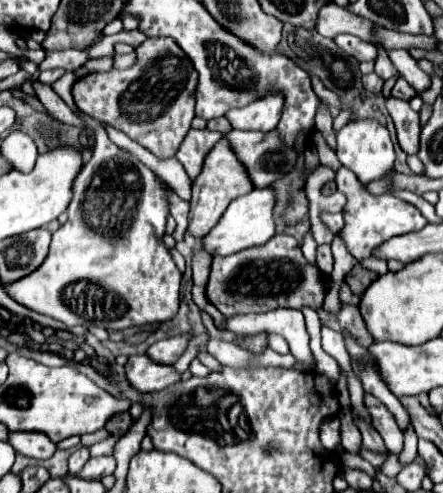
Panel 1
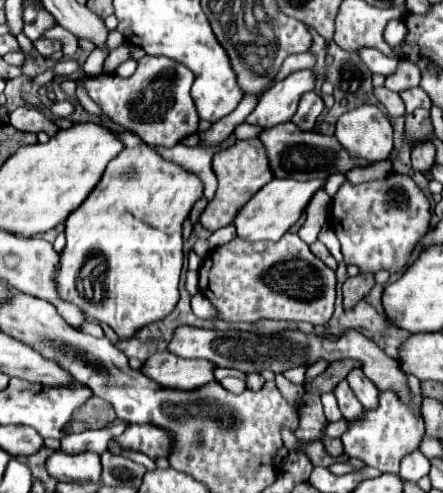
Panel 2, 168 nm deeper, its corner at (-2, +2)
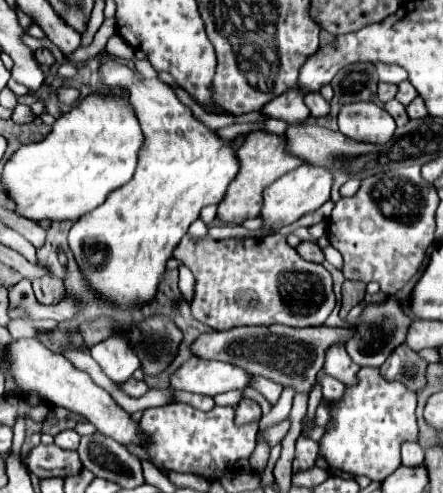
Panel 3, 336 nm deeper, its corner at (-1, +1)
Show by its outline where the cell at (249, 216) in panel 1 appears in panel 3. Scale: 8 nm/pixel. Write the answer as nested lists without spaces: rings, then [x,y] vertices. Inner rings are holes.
[[[307,163],[279,177],[271,187],[265,189],[265,195],[263,195],[265,197],[263,211],[261,211],[261,217],[265,219],[263,231],[277,231],[285,225],[295,223],[299,217],[317,211],[325,201],[331,199],[331,187],[333,187],[331,171],[323,167],[309,167]]]

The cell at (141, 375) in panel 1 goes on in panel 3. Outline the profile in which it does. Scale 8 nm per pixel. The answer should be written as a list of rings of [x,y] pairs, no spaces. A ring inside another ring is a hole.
[[[191,359],[173,377],[171,387],[189,393],[217,395],[225,391],[243,391],[251,385],[251,375],[237,365],[223,361]]]

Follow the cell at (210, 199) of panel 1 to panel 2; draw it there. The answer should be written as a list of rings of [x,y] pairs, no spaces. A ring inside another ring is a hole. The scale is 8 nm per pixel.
[[[236,140],[234,146],[220,150],[214,154],[212,158],[212,170],[218,178],[218,190],[212,198],[212,202],[208,202],[208,206],[202,210],[198,224],[202,224],[206,230],[214,232],[218,228],[228,226],[236,212],[264,186],[272,180],[272,172],[266,160],[266,152],[264,146],[258,140]]]

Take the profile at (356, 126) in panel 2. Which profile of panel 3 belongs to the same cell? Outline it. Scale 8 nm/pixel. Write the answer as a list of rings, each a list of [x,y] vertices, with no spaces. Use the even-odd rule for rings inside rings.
[[[349,103],[337,115],[339,131],[363,143],[387,143],[395,131],[393,117],[375,103]]]

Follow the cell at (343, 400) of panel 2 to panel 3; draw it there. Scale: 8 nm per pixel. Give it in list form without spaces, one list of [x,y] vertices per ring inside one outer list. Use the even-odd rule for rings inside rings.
[[[319,371],[319,375],[317,375],[317,383],[321,385],[323,399],[327,399],[327,401],[337,401],[343,395],[345,387],[337,379],[323,375],[323,371]]]

